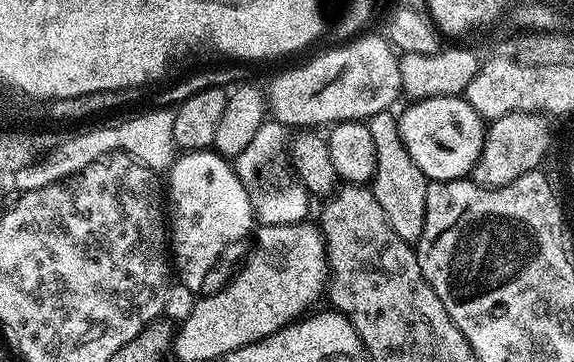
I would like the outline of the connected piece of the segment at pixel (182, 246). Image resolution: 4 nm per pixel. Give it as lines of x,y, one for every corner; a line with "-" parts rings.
212,149
183,152
168,168
170,259
179,283
186,285
186,289
199,292
220,254
231,243
247,235
249,238
254,227
254,212
249,188
244,187
247,187
245,180
236,174
235,166

